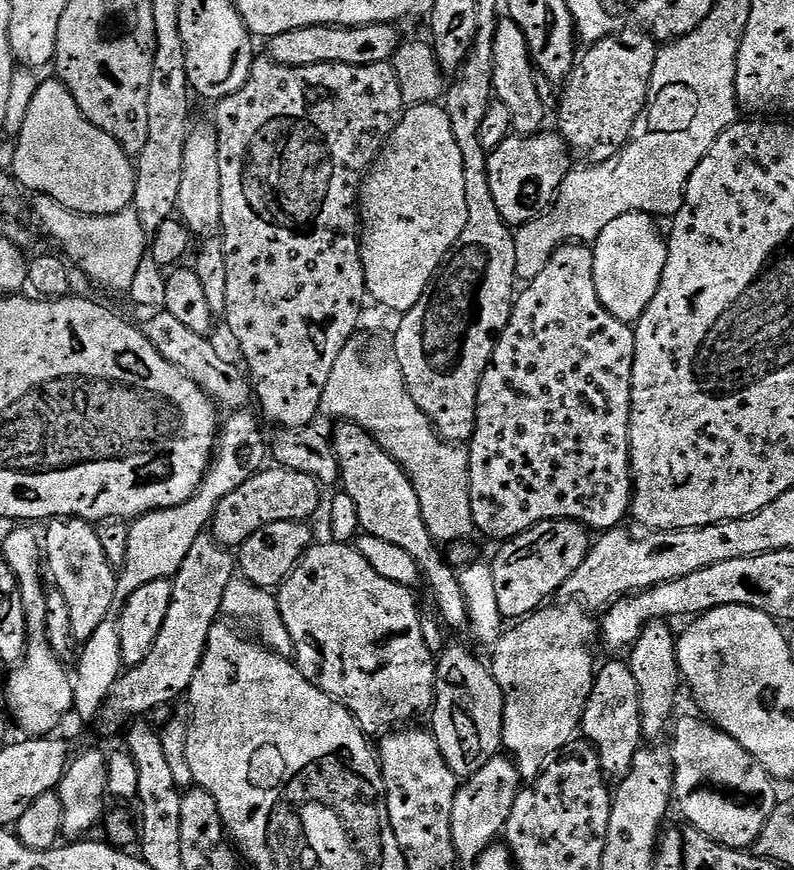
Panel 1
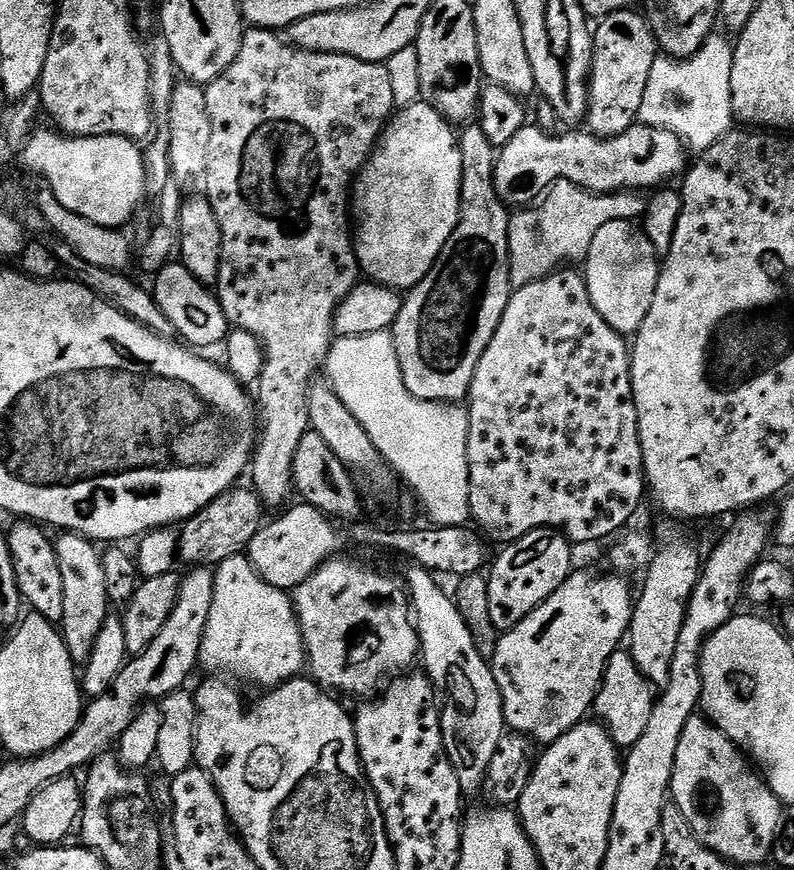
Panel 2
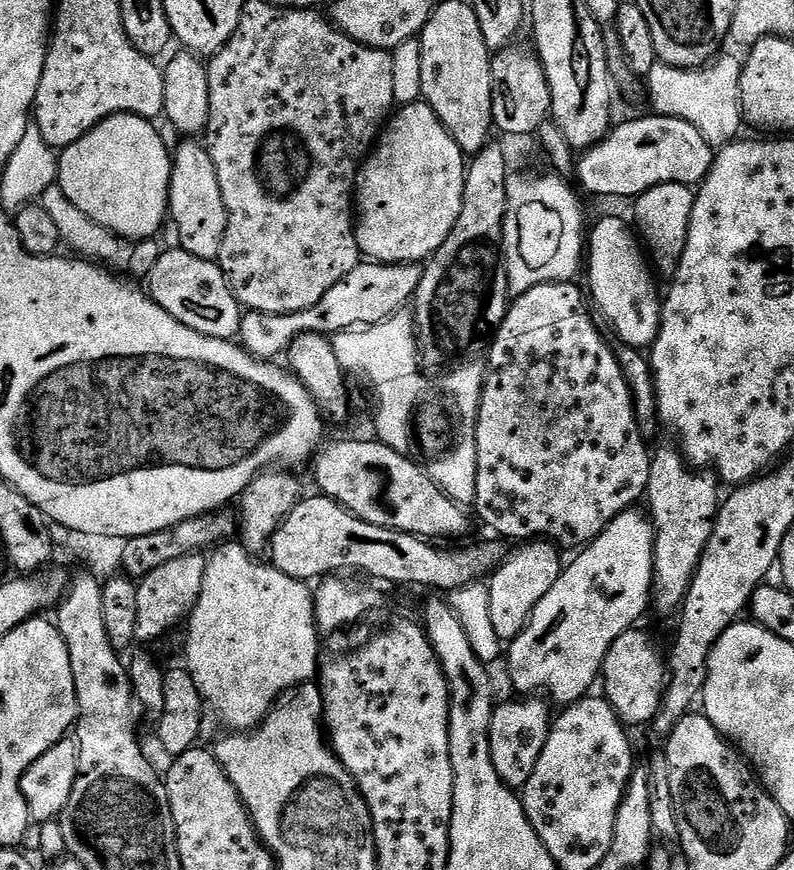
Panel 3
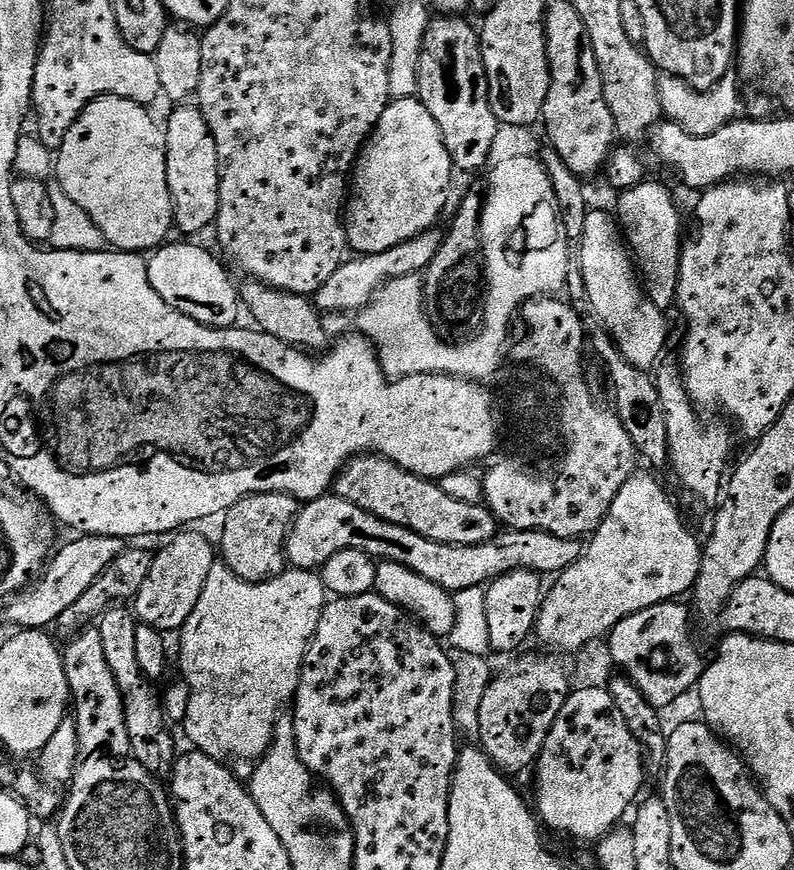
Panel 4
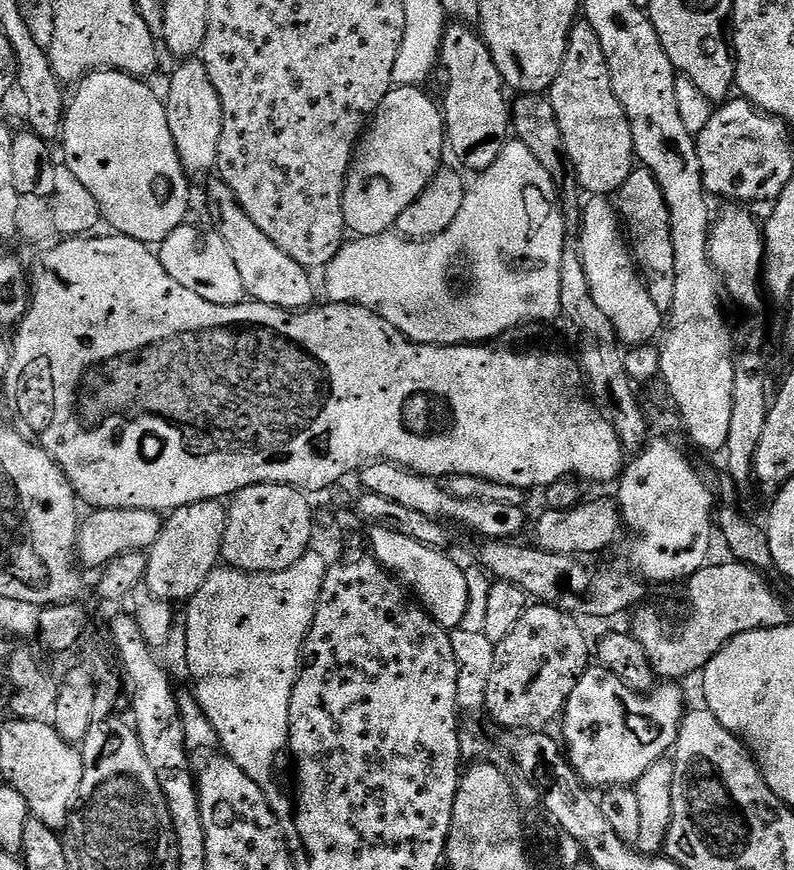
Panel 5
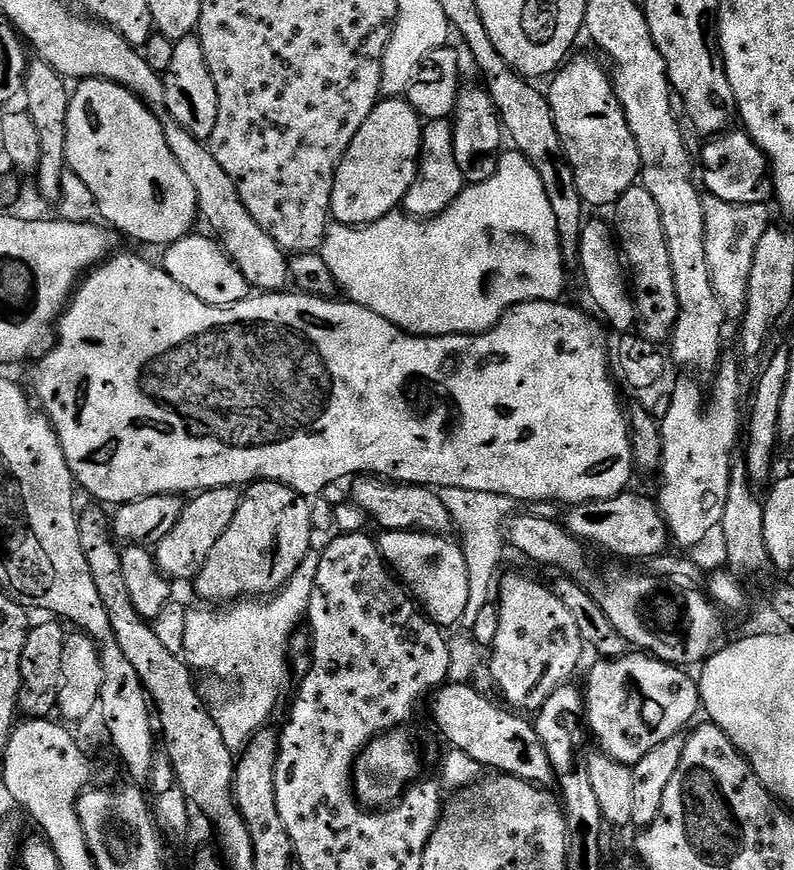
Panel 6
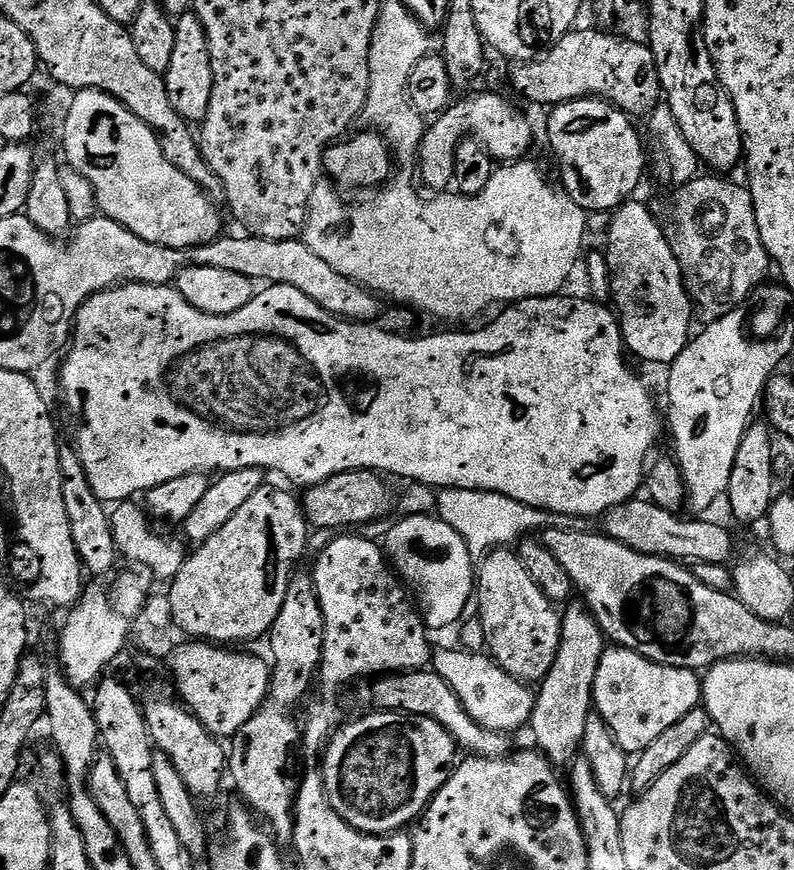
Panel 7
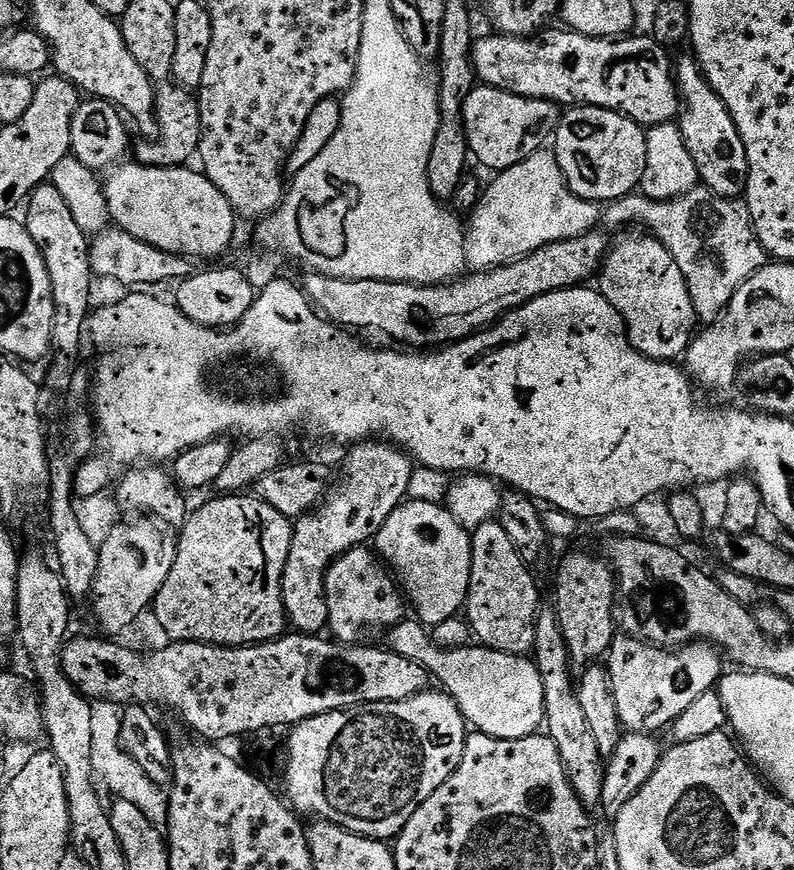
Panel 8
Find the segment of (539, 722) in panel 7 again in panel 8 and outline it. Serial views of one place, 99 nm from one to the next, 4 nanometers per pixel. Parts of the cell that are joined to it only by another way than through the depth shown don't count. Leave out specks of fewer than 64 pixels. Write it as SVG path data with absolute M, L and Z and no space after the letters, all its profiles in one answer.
M576 552L559 566L554 611L575 667L585 668L599 661L596 659L601 659L615 640L616 590L615 573L601 557Z

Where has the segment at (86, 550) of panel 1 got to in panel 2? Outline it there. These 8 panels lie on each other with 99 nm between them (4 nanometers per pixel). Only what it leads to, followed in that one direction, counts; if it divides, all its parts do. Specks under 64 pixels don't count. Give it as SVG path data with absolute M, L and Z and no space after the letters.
M60 534L55 537L58 566L61 568L62 618L58 623L64 637L64 645L73 661L84 662L91 654L95 638L110 615L110 603L106 594L103 562L97 545L86 536Z

